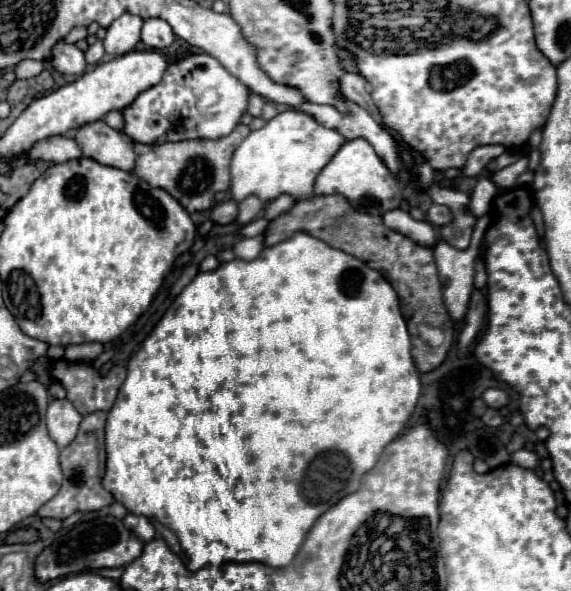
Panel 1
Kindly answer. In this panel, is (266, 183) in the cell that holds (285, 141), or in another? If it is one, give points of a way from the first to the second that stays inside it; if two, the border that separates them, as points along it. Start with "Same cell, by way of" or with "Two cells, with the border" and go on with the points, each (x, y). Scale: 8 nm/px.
Same cell, by way of (272, 164)

